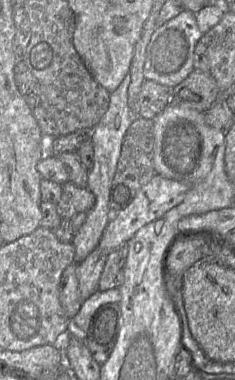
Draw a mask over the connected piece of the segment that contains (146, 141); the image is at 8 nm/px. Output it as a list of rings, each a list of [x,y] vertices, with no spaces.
[[[136,116],[124,137],[116,173],[110,189],[109,207],[111,217],[113,213],[126,208],[133,201],[139,190],[157,174],[153,158],[154,122],[151,119]]]

